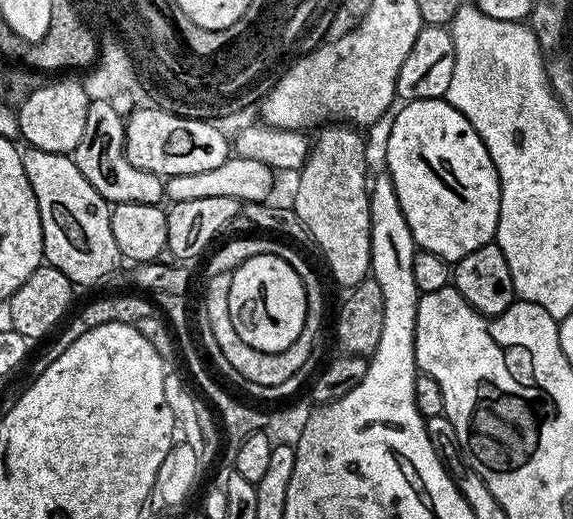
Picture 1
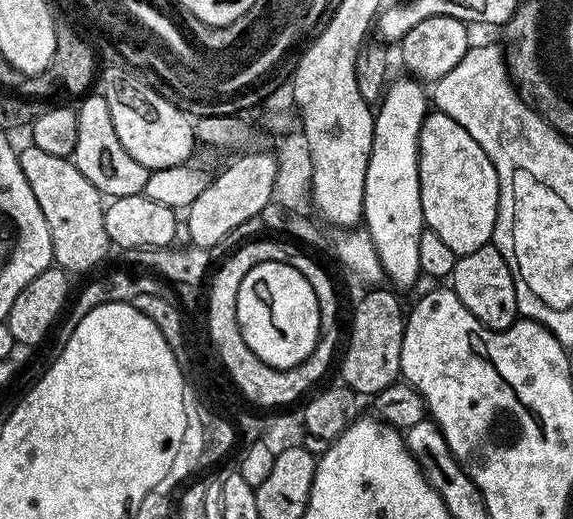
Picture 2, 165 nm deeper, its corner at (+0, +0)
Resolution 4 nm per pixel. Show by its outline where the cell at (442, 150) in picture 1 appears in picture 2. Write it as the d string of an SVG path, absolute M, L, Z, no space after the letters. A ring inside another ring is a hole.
M435 110L425 116L420 131L420 197L426 227L434 230L434 234L438 234L438 238L442 238L442 242L446 242L457 256L470 254L470 250L478 250L478 246L492 240L500 201L498 174L486 150L482 150L482 146L478 146L478 142L474 142L458 122L454 122L454 118Z

